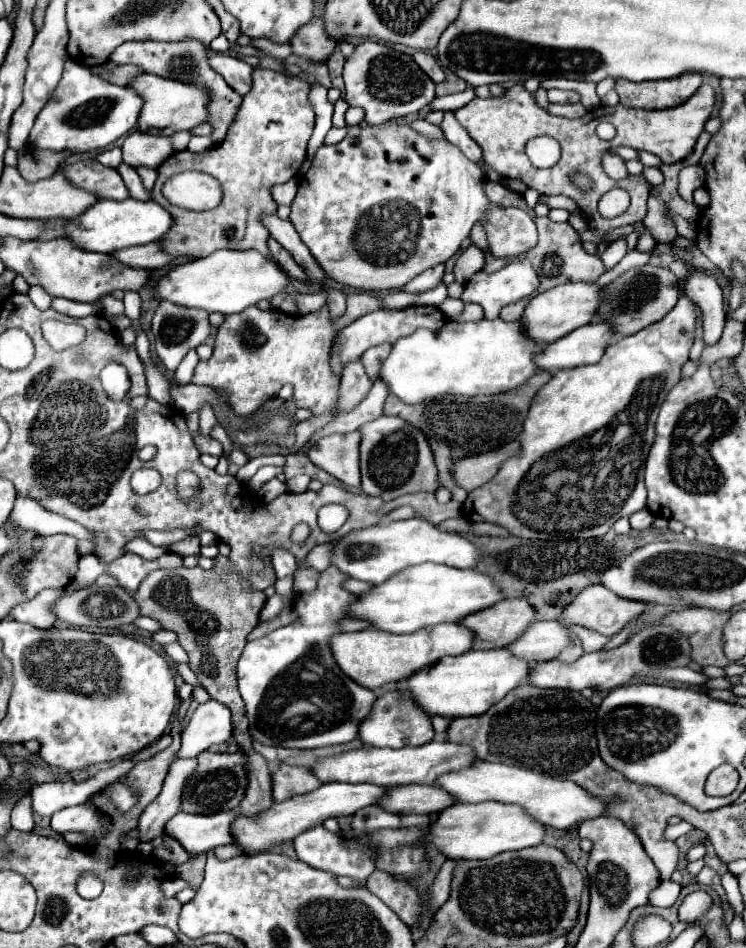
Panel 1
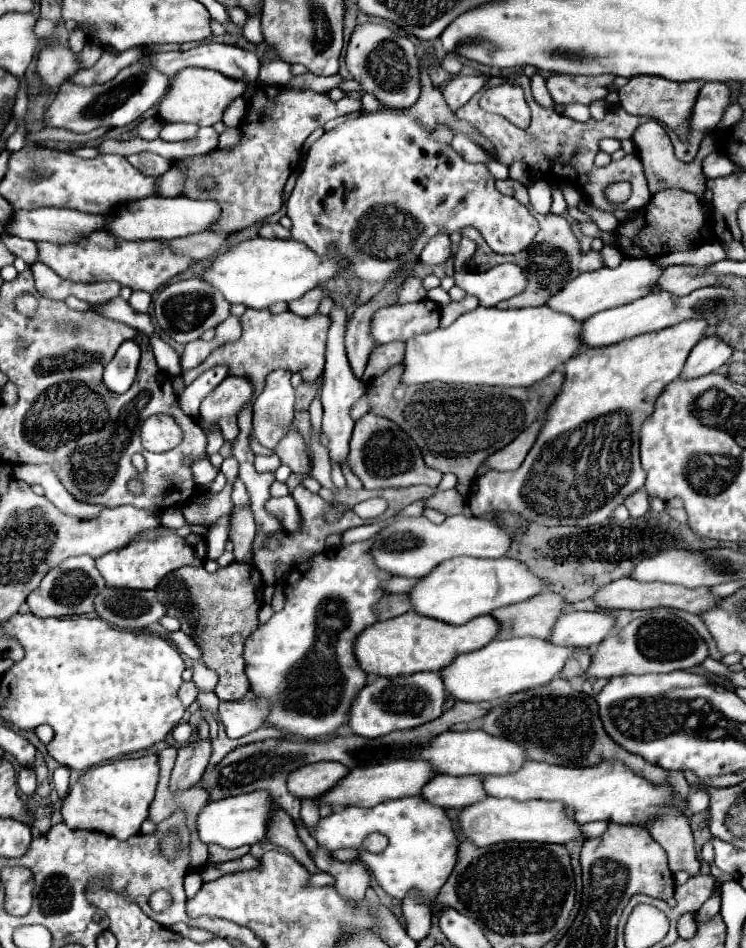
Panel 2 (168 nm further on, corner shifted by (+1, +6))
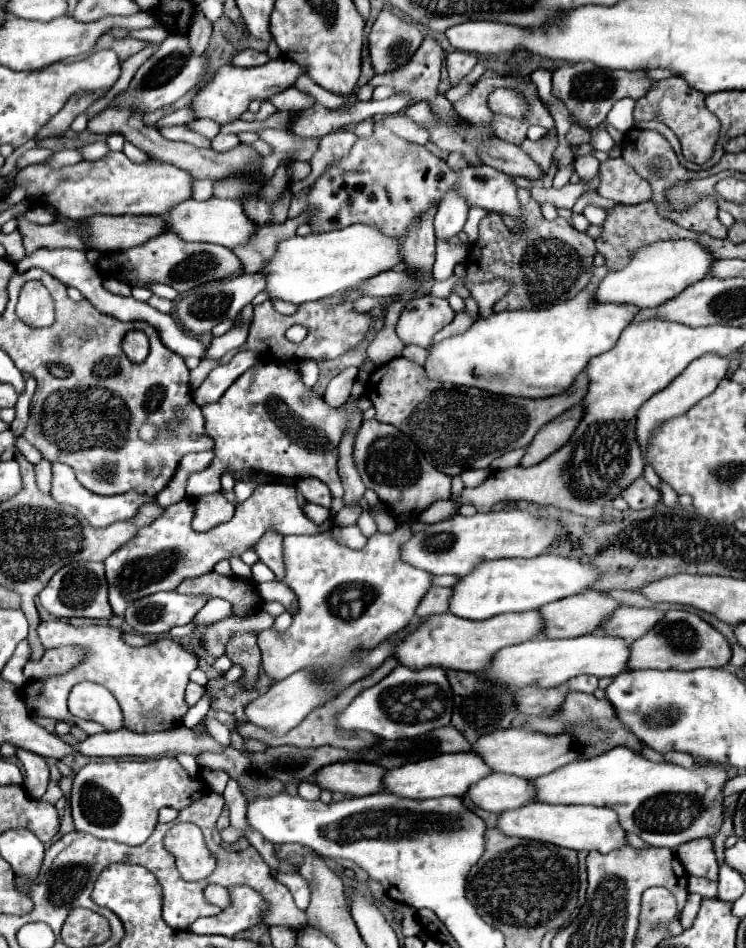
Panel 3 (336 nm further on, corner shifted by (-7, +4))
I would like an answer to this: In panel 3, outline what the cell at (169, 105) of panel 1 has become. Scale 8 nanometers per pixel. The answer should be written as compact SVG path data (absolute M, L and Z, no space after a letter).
M278 59L278 61L268 61L262 67L252 67L252 69L242 69L242 67L232 67L232 65L224 65L220 67L214 77L194 95L190 109L196 115L196 119L212 119L220 125L236 121L250 105L250 101L254 99L268 99L274 93L280 93L288 87L294 85L296 77L304 73L304 69L288 59Z

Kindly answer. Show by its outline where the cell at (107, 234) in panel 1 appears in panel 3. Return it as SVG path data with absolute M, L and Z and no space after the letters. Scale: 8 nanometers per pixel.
M186 199L186 203L178 203L174 211L168 211L162 215L166 219L166 225L170 227L172 233L186 241L206 241L206 243L216 243L224 247L238 247L244 245L256 225L246 217L242 209L242 201L228 201L228 199L208 199L208 201L196 201L196 199Z

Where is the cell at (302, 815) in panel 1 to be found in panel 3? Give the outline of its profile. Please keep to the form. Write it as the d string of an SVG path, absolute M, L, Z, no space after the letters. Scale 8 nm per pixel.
M468 751L468 753L434 755L420 761L408 761L400 767L390 769L386 773L386 779L382 779L382 783L384 783L384 793L402 795L404 799L430 799L430 797L444 797L444 795L462 797L470 785L474 785L476 781L480 781L490 773L492 771L484 765L484 761L478 755Z

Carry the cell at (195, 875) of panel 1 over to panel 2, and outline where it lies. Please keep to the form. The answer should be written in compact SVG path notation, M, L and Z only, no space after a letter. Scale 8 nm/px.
M216 844L208 846L208 861L210 863L222 863L238 859L250 851L250 846L244 845L237 849L226 849Z

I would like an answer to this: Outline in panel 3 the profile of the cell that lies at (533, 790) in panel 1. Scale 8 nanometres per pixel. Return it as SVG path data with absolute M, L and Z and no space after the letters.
M614 747L594 759L588 761L574 761L550 775L542 775L534 779L536 801L544 803L560 803L560 805L574 805L574 803L588 803L588 805L602 805L612 807L618 813L618 821L622 823L624 831L632 831L642 837L650 847L670 847L676 849L678 845L698 839L698 837L712 837L722 825L722 785L726 783L728 775L724 767L702 763L694 769L684 769L674 763L652 763L642 755L630 751L628 747Z

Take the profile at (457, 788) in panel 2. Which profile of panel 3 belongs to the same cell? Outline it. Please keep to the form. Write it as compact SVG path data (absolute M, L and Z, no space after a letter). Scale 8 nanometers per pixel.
M492 773L486 779L480 779L470 787L470 791L462 797L466 803L472 803L490 813L502 813L506 809L514 809L526 805L534 799L534 787L530 781L506 775L506 773Z

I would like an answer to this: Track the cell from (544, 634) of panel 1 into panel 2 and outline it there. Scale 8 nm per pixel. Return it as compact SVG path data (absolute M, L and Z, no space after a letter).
M568 611L558 619L558 625L554 627L554 637L550 637L548 641L554 641L556 645L590 645L596 647L604 637L608 637L612 633L616 625L616 617L612 613L606 611Z

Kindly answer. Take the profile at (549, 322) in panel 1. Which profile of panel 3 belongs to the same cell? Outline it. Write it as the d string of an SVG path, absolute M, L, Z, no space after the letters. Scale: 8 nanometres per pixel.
M658 241L650 247L640 249L624 269L610 271L596 287L592 295L592 303L626 303L626 305L636 305L640 309L656 307L672 299L676 293L684 291L692 283L700 281L706 275L712 261L714 257L700 243Z

